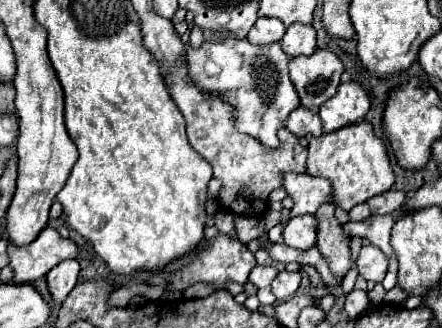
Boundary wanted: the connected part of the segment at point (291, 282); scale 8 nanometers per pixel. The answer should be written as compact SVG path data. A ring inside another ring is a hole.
M285 270L285 272L277 274L277 278L273 280L271 288L273 288L273 294L277 296L277 300L281 302L281 300L291 298L297 292L299 282L301 282L301 274L299 272L287 272Z

